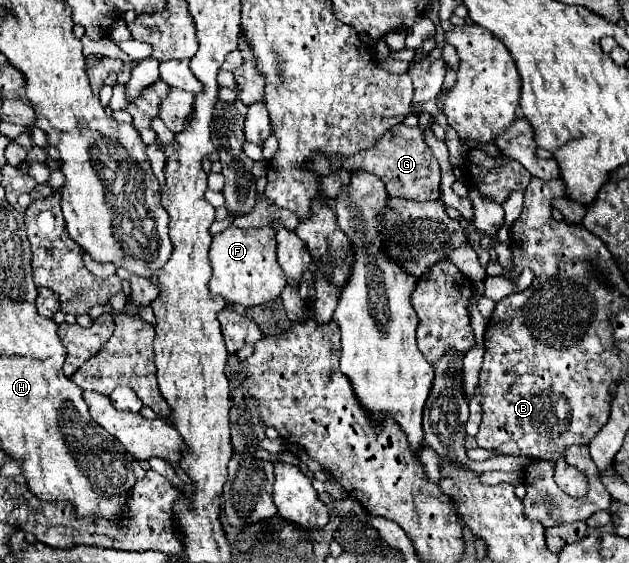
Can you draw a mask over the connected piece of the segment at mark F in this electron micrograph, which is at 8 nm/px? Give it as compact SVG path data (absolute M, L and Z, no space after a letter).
M229 226L213 236L209 260L213 264L213 276L209 290L219 294L229 304L241 304L245 308L259 306L275 300L287 284L285 272L277 262L277 240L271 226L265 228L237 228Z

